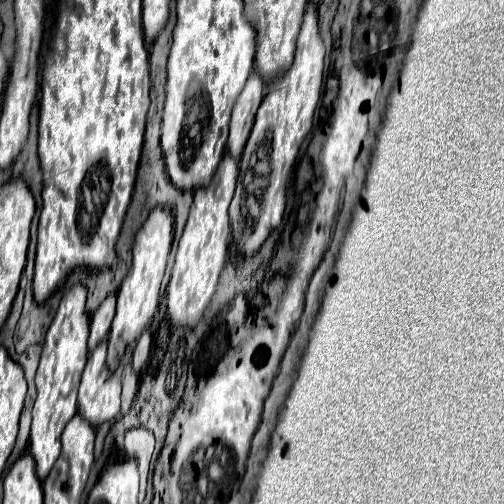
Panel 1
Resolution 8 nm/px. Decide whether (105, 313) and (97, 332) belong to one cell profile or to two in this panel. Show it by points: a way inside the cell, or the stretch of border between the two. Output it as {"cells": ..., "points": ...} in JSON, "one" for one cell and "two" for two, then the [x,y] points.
{"cells":"one","points":[[98,323]]}

